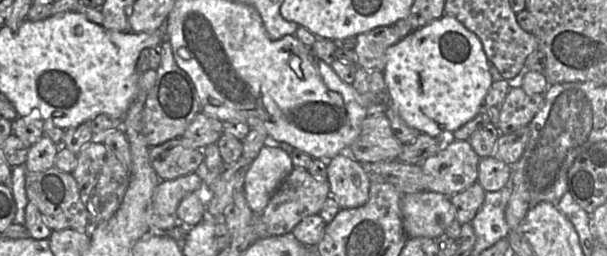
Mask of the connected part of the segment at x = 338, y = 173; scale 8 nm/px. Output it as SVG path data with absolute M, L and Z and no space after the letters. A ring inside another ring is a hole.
M340 153L328 159L326 164L330 195L337 201L340 210L363 206L369 199L372 183L361 163Z

